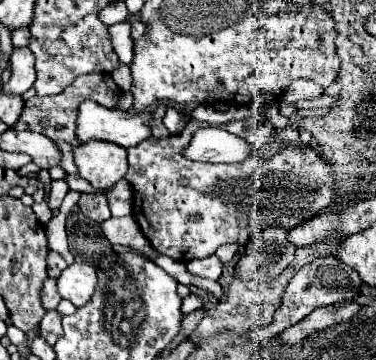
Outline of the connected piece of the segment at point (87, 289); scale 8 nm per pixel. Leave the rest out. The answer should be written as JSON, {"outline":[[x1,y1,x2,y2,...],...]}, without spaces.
{"outline":[[74,263,64,269,56,279,56,289,62,299,68,299,76,307,82,307,90,301,96,285,96,269,86,263]]}

